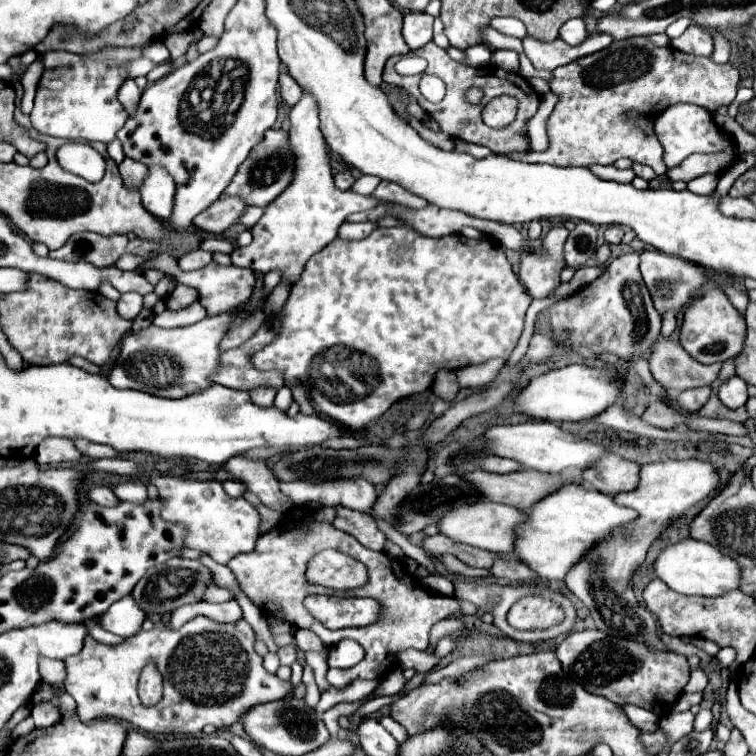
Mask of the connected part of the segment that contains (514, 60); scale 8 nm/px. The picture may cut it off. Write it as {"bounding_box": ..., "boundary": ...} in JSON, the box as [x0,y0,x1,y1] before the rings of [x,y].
{"bounding_box":[491,50,519,72],"boundary":[[[495,50],[491,54],[491,64],[501,68],[501,70],[509,70],[509,72],[519,70],[519,58],[513,50]]]}

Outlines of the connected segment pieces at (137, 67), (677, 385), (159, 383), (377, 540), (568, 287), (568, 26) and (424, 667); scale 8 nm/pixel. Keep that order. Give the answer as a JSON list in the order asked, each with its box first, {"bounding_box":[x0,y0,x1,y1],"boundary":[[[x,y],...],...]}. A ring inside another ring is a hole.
[{"bounding_box":[129,58,153,78],"boundary":[[[139,58],[133,60],[129,64],[129,78],[137,78],[137,76],[147,76],[153,68],[153,62],[147,62],[147,58]]]},{"bounding_box":[649,336,721,390],"boundary":[[[659,336],[651,344],[651,356],[649,356],[649,368],[653,378],[667,390],[689,390],[705,384],[713,384],[717,380],[721,364],[701,364],[685,350],[677,340],[671,336]]]},{"bounding_box":[107,314,231,398],"boundary":[[[231,314],[203,318],[197,324],[183,328],[157,328],[149,326],[137,334],[127,334],[121,340],[121,352],[107,374],[113,388],[133,388],[163,398],[183,398],[197,390],[211,386],[209,374],[219,362],[219,340],[231,326]]]},{"bounding_box":[333,508,385,552],"boundary":[[[337,508],[337,516],[333,520],[333,526],[337,530],[351,534],[353,538],[357,538],[369,550],[375,550],[375,552],[383,550],[385,534],[377,528],[377,522],[371,514]]]},{"bounding_box":[555,266,605,296],"boundary":[[[585,266],[585,268],[577,268],[577,272],[575,272],[573,280],[571,280],[571,282],[567,282],[567,284],[561,284],[561,286],[557,288],[557,294],[555,294],[555,296],[569,294],[569,292],[577,290],[579,286],[585,286],[585,284],[593,282],[593,280],[601,274],[601,270],[605,270],[605,268],[603,268],[603,266]]]},{"bounding_box":[559,18,587,46],"boundary":[[[571,18],[559,28],[559,38],[569,46],[577,46],[579,42],[583,42],[585,36],[587,36],[587,30],[585,30],[583,18]]]},{"bounding_box":[397,648,439,672],"boundary":[[[415,648],[399,650],[397,660],[399,660],[401,668],[415,668],[417,672],[429,672],[439,662],[439,658],[435,658],[435,654],[427,654],[427,652],[415,650]]]}]

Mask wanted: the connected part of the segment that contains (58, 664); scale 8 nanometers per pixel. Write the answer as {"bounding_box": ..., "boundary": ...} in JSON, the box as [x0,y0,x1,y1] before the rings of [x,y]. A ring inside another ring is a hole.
{"bounding_box":[39,657,66,684],"boundary":[[[40,657],[39,673],[43,682],[62,684],[66,677],[65,663],[61,660]]]}

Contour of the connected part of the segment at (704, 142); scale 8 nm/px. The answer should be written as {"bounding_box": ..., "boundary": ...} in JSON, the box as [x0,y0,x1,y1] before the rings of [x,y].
{"bounding_box":[655,103,733,168],"boundary":[[[679,103],[677,106],[671,106],[669,110],[661,112],[655,120],[655,132],[665,148],[663,152],[663,162],[667,168],[677,166],[683,158],[687,158],[689,154],[695,152],[703,152],[703,154],[717,154],[717,152],[725,152],[729,148],[733,148],[733,140],[727,132],[723,132],[711,118],[706,109],[703,107],[689,104]]]}

